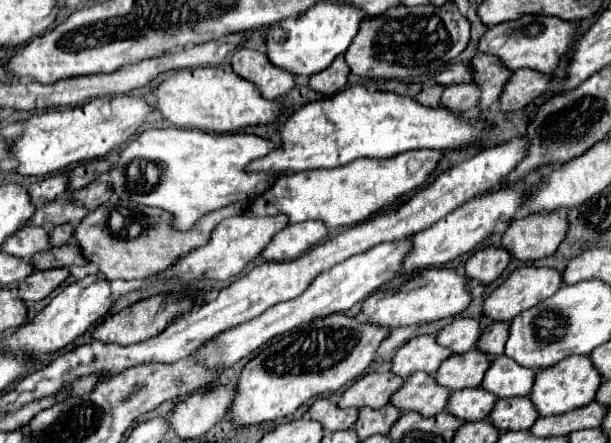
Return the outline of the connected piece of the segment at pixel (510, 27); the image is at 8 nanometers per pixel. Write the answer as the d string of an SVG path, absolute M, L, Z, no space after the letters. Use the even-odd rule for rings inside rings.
M521 16L517 20L501 22L489 28L481 36L477 52L497 56L503 62L503 66L509 70L531 68L541 74L551 74L557 68L561 56L567 52L571 36L573 36L573 28L565 20L559 20L555 16Z

